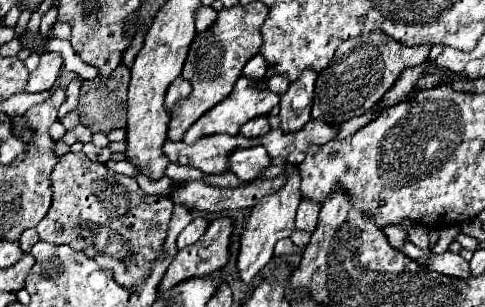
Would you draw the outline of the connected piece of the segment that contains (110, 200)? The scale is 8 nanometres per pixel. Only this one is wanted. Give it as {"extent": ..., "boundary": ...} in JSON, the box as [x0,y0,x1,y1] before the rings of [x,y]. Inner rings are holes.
{"extent":[35,153,173,291],"boundary":[[[67,153],[59,157],[59,163],[51,171],[51,189],[53,189],[51,207],[35,227],[39,233],[39,239],[55,245],[67,243],[83,251],[87,257],[95,259],[99,267],[109,269],[115,275],[115,281],[119,285],[127,287],[129,291],[135,291],[139,281],[149,275],[151,261],[163,253],[163,239],[165,239],[165,231],[171,219],[171,207],[173,207],[171,199],[143,193],[133,177],[117,175],[103,163],[87,159],[85,153]]]}

